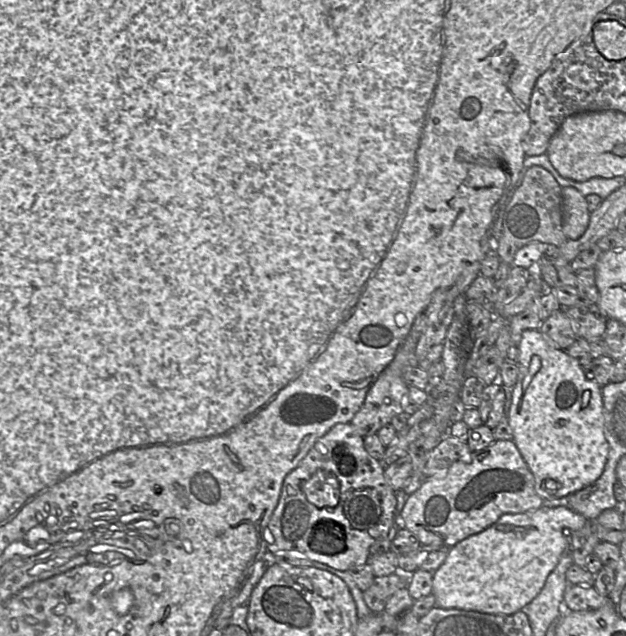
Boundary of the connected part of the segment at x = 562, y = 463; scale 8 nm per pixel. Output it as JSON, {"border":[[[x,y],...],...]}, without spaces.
{"border":[[[537,329],[522,334],[518,368],[508,423],[513,441],[534,476],[536,493],[542,499],[556,499],[586,488],[603,473],[609,452],[604,435],[602,387],[587,379],[583,367],[564,350],[552,347]]]}

